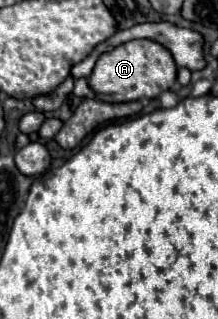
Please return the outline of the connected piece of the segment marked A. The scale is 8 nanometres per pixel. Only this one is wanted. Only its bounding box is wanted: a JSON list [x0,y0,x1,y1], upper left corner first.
[89,39,177,103]

